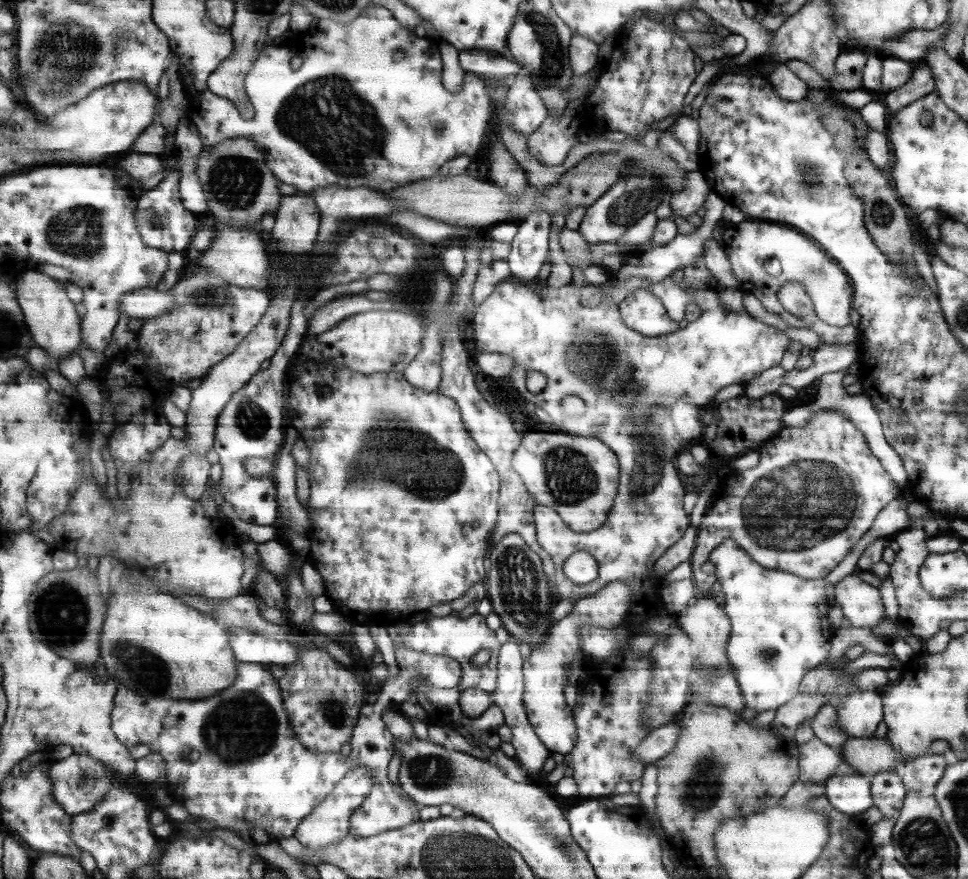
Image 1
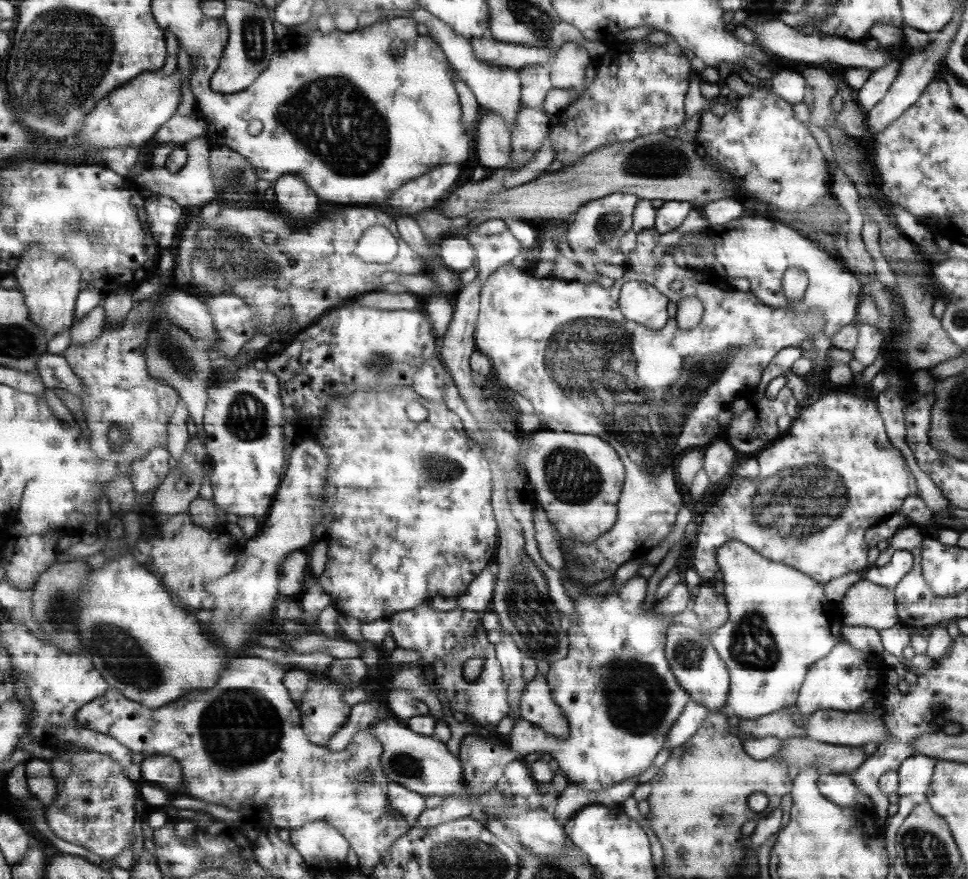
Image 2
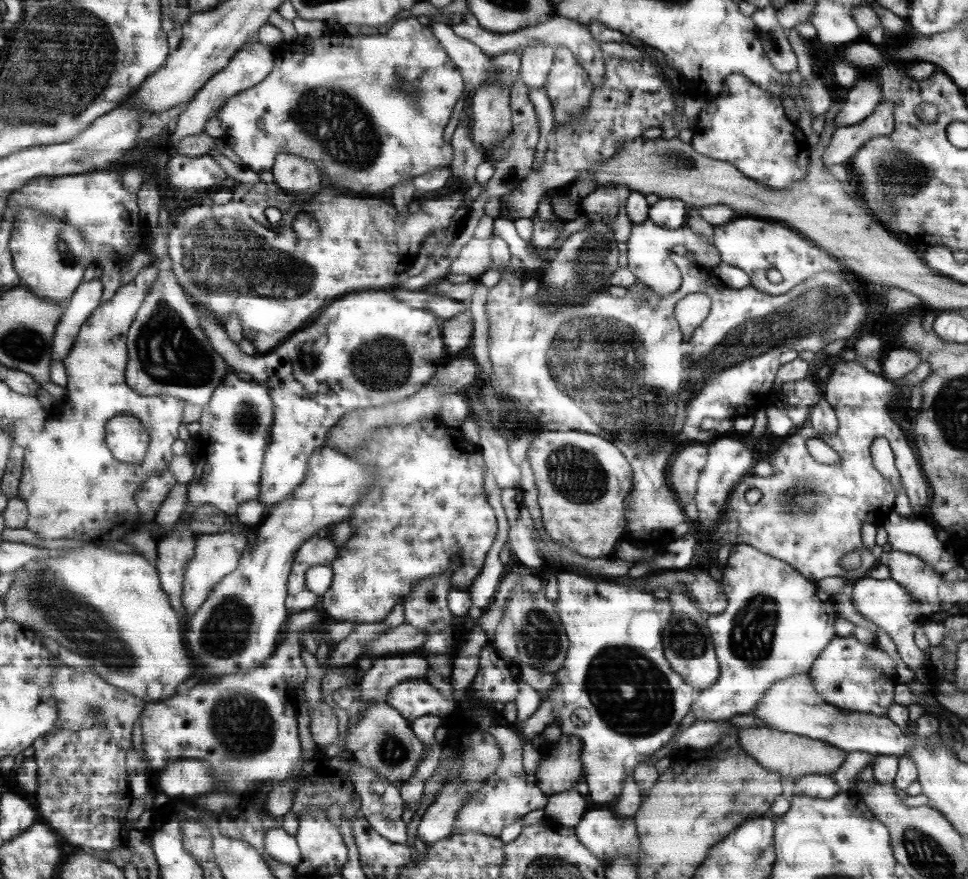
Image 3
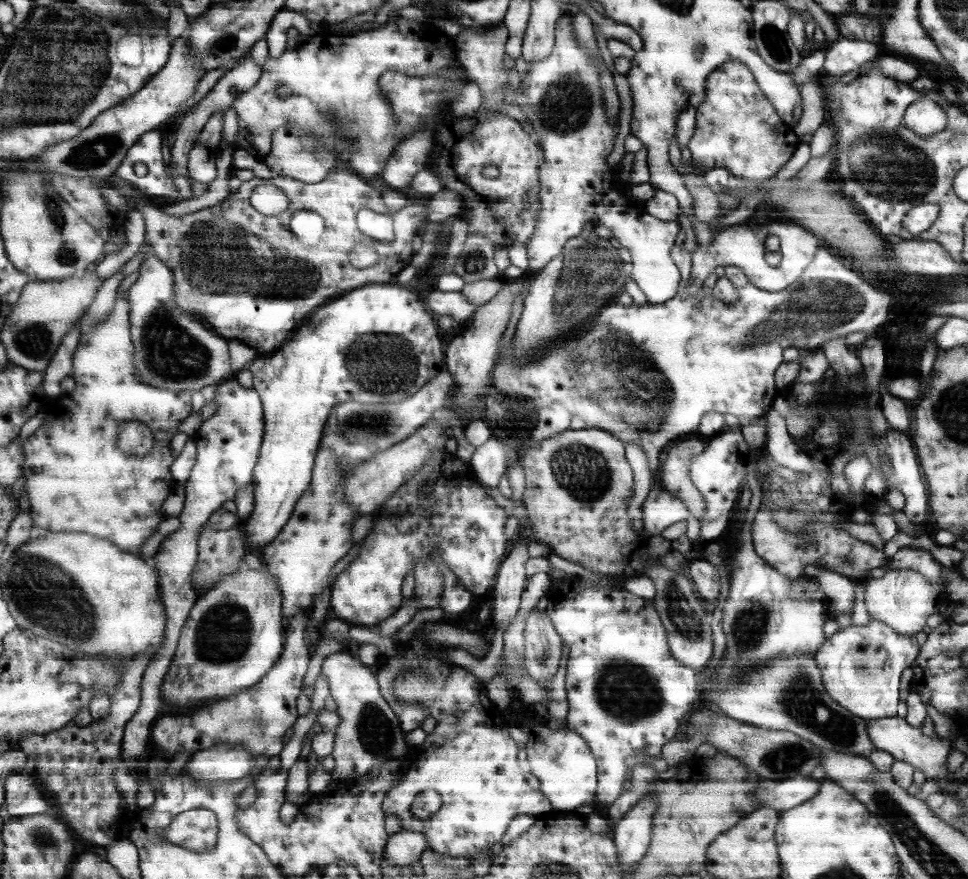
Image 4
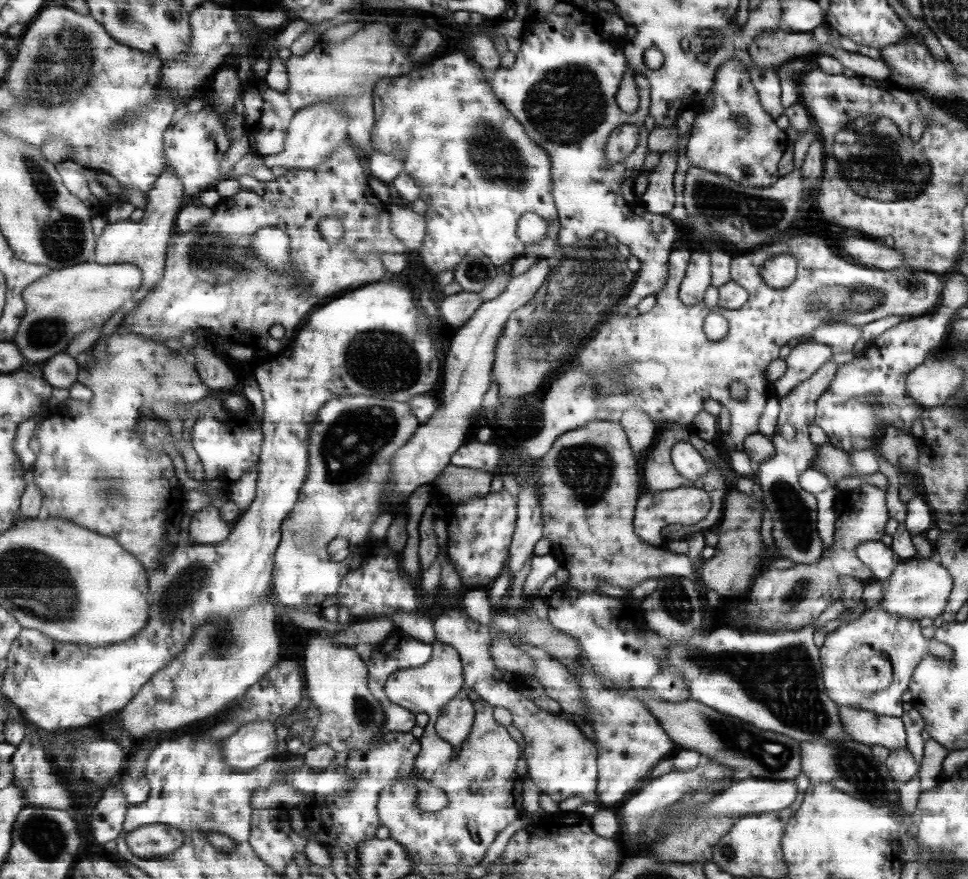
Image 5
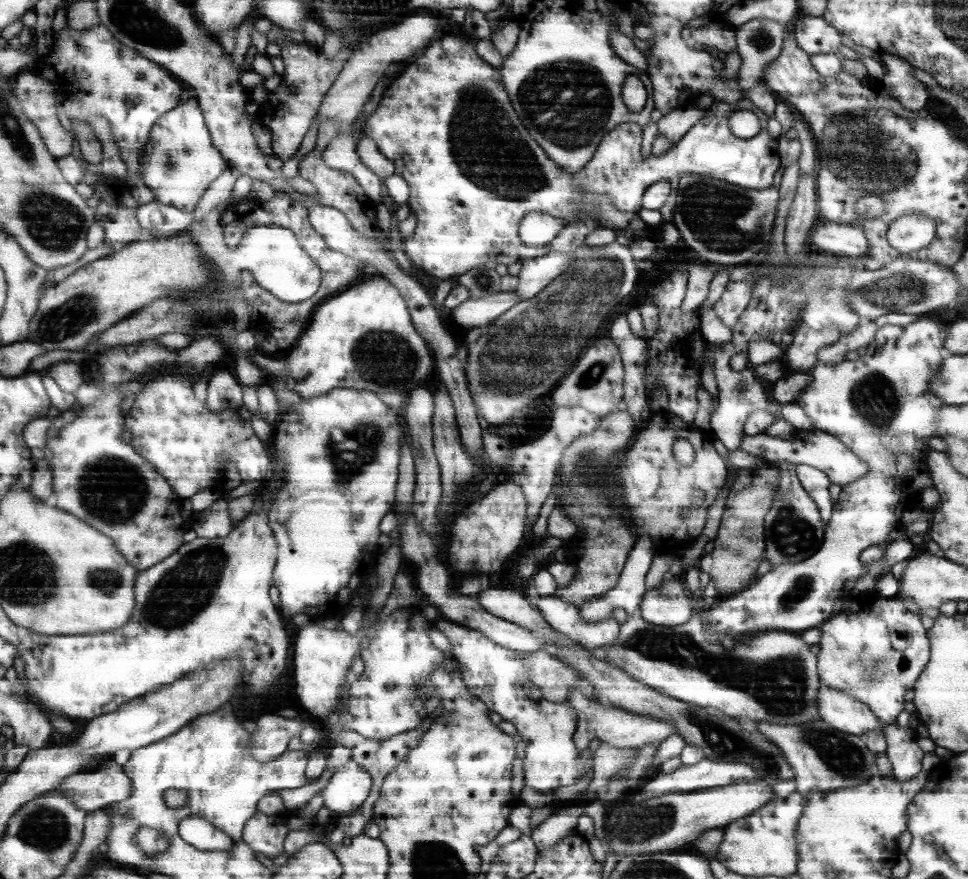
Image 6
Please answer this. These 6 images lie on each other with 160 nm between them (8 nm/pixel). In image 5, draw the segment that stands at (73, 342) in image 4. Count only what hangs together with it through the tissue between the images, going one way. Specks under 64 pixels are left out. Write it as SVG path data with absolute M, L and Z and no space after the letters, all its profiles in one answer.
M61 353L50 358L42 365L44 377L55 388L70 389L76 382L80 373L78 360L70 354Z

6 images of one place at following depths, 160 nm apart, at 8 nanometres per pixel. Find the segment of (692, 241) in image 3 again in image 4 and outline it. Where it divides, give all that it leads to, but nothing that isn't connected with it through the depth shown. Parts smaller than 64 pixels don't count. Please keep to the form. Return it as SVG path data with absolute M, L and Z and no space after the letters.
M562 14L556 20L554 26L554 43L551 47L551 50L549 51L549 54L545 58L543 58L541 62L535 62L535 64L531 64L529 72L527 72L527 78L524 80L520 80L521 86L519 86L517 90L513 90L513 92L511 93L510 88L507 84L507 88L505 88L505 92L503 92L503 103L517 108L517 110L519 110L519 112L523 114L523 118L525 118L525 120L529 122L529 124L531 124L531 130L533 130L533 134L535 134L535 136L539 138L539 146L541 146L541 150L543 150L543 159L541 160L541 165L538 171L540 183L540 212L537 213L538 217L533 234L531 235L531 238L526 242L526 254L529 258L526 274L531 276L536 274L552 258L555 258L555 256L560 254L560 252L564 248L564 244L567 243L569 239L575 238L580 234L584 234L583 226L585 226L585 224L593 224L593 227L604 226L612 234L612 237L615 238L615 240L618 240L619 244L623 248L626 248L630 254L630 279L635 282L635 284L639 287L639 290L643 292L649 303L661 304L662 302L669 300L677 292L680 274L678 268L671 260L670 248L678 241L680 241L682 231L676 220L663 222L657 220L655 217L648 216L646 213L644 213L643 209L636 205L631 197L627 198L625 180L622 177L619 178L619 176L617 176L619 172L617 172L615 166L610 167L607 165L607 154L609 154L609 152L611 152L611 149L613 148L614 139L616 138L618 128L613 128L613 120L609 120L608 113L604 111L603 93L601 92L600 88L600 73L597 72L596 68L593 68L593 63L589 60L589 53L585 52L585 49L581 47L576 41L576 32L573 30L572 27L572 17L573 16L571 15Z

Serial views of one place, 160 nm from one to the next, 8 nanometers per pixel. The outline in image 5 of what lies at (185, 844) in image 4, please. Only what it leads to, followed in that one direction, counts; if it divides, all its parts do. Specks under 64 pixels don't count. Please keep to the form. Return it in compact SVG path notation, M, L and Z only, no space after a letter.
M165 824L140 827L125 837L129 850L135 856L150 859L173 854L185 840L183 831Z

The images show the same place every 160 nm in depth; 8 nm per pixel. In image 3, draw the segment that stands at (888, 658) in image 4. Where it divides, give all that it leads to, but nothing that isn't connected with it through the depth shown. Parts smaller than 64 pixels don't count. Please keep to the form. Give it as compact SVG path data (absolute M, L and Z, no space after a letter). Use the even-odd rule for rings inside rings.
M853 635L834 636L812 664L808 676L816 688L817 696L821 697L823 702L846 711L887 717L887 708L894 703L893 690L897 682L895 668L893 660L881 648L877 648L875 642L865 646ZM853 672L855 686L859 688L853 688Z

